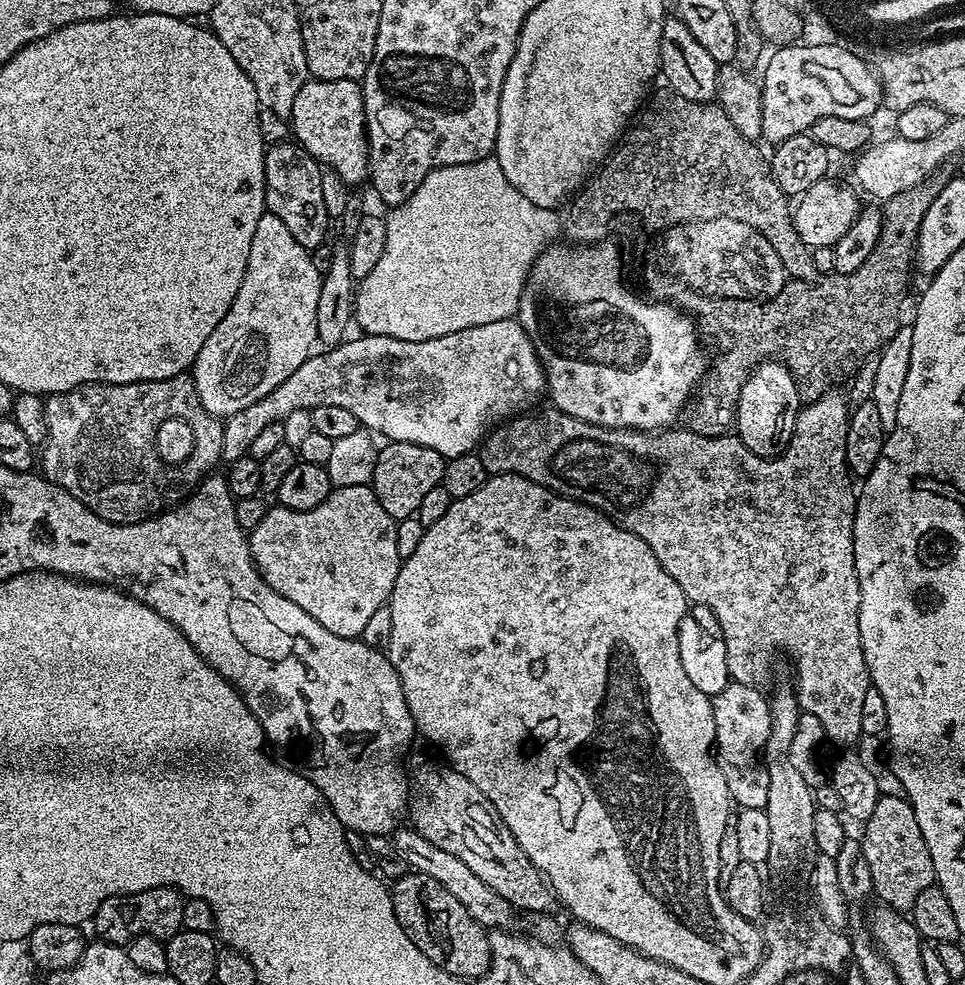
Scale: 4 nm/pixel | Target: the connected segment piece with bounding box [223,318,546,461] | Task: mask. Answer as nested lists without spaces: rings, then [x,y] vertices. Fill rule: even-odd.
[[[516,318],[499,320],[498,322],[486,322],[482,326],[470,326],[466,330],[458,330],[454,334],[446,334],[445,336],[435,336],[429,340],[399,340],[389,336],[370,336],[367,334],[360,334],[357,337],[357,340],[348,338],[345,339],[343,344],[337,344],[329,347],[327,350],[320,350],[324,352],[317,351],[309,356],[306,362],[302,362],[302,366],[298,366],[298,370],[294,370],[294,374],[290,374],[290,378],[286,378],[286,382],[282,382],[282,386],[270,390],[270,394],[266,394],[266,398],[258,398],[258,402],[253,402],[250,406],[246,406],[246,410],[238,410],[238,414],[227,417],[223,421],[224,456],[229,461],[234,461],[239,456],[249,455],[252,451],[254,438],[258,438],[258,434],[262,434],[262,430],[266,430],[277,422],[282,422],[290,414],[301,410],[311,410],[318,406],[342,406],[345,410],[350,410],[350,414],[354,414],[354,418],[358,418],[358,422],[369,433],[377,434],[376,432],[381,432],[385,436],[383,439],[388,442],[394,440],[398,442],[414,442],[418,446],[426,446],[430,450],[438,450],[438,454],[443,456],[445,461],[450,461],[459,456],[469,455],[481,443],[483,437],[487,436],[493,428],[505,423],[509,418],[515,418],[527,413],[533,407],[531,404],[539,396],[542,396],[546,388],[544,368],[540,364],[540,359],[536,357],[536,351],[526,334],[526,330],[522,330],[520,321]]]

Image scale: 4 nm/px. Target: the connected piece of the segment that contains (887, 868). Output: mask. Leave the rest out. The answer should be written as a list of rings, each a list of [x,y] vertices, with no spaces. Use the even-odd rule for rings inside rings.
[[[881,796],[874,813],[863,825],[864,836],[860,841],[867,865],[870,866],[873,895],[881,902],[896,911],[908,912],[919,894],[935,883],[934,864],[930,859],[929,847],[926,846],[922,830],[918,827],[914,810],[905,797]]]

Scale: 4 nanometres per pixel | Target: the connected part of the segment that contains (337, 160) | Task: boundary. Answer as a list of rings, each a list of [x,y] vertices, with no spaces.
[[[309,78],[302,90],[298,90],[298,98],[294,98],[290,132],[295,143],[306,149],[324,168],[333,168],[344,184],[355,186],[368,180],[368,127],[364,125],[364,90],[357,81]]]

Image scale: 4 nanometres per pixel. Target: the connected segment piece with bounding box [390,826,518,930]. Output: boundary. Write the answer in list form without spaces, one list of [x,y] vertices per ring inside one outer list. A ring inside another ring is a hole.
[[[411,826],[397,827],[390,839],[398,854],[406,858],[412,872],[421,872],[434,878],[434,882],[442,882],[442,886],[446,886],[446,890],[450,890],[450,894],[454,894],[454,898],[466,906],[470,918],[474,918],[474,922],[478,922],[485,930],[508,930],[513,927],[512,919],[518,916],[517,909],[506,902],[498,890],[490,890],[490,886],[486,886],[486,882],[482,882],[482,878],[478,878],[478,874],[474,874],[474,870],[470,870],[462,858],[454,858],[454,854],[434,846],[434,842],[426,842],[426,838],[422,838],[422,834],[418,834]]]

